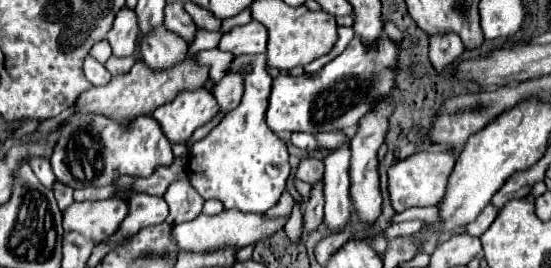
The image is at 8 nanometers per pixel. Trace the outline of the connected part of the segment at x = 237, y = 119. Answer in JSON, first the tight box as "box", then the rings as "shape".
{"box":[187,54,291,213],"shape":[[[265,54],[257,56],[235,56],[231,62],[231,68],[243,68],[249,66],[251,70],[243,76],[243,100],[241,104],[229,112],[203,140],[195,142],[191,148],[191,156],[187,162],[187,172],[191,178],[191,184],[204,200],[217,199],[223,202],[224,209],[238,209],[244,213],[264,213],[275,206],[285,190],[285,182],[291,174],[289,164],[289,152],[285,148],[285,142],[277,138],[265,124],[265,108],[273,84],[273,76],[267,72],[267,60]]]}

